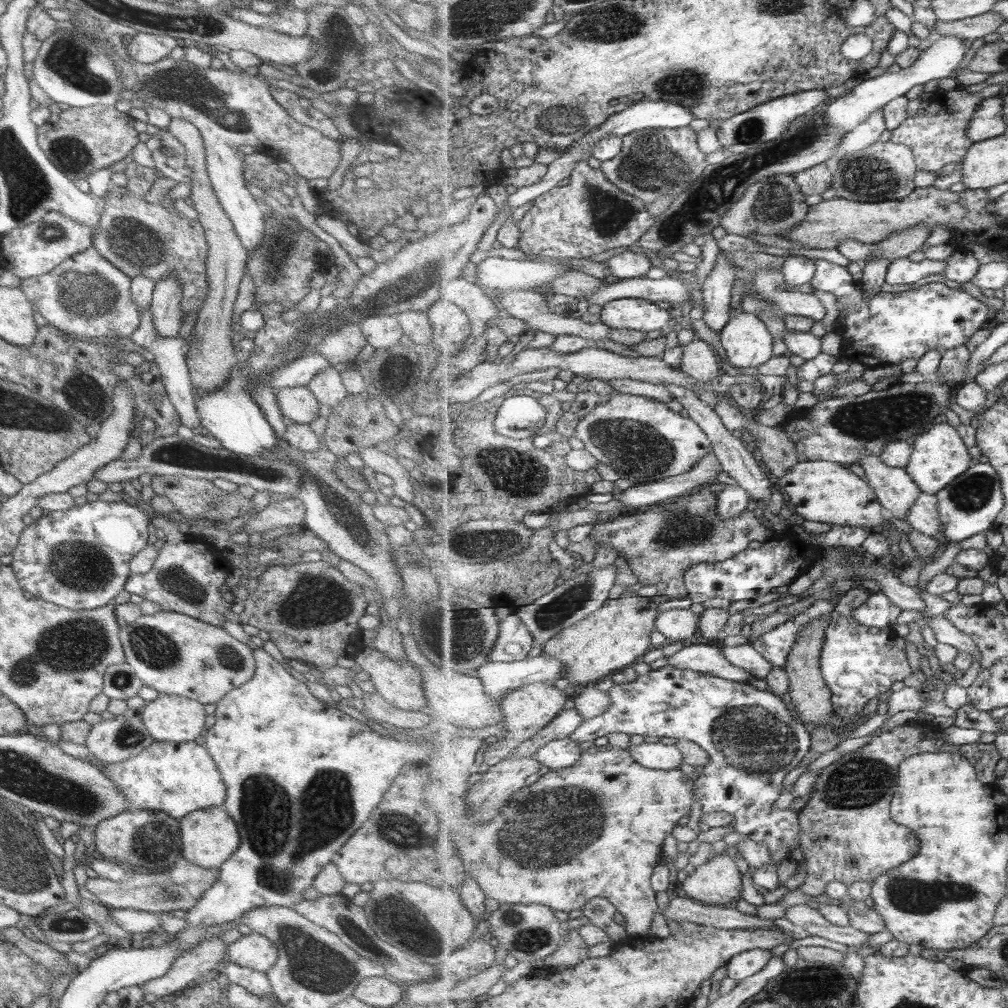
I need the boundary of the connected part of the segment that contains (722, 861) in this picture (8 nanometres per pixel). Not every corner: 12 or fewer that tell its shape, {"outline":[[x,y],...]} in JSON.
{"outline":[[715,856],[680,886],[689,898],[732,906],[743,865]]}

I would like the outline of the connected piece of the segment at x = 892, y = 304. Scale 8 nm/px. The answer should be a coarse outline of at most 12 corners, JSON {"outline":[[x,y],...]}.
{"outline":[[817,259],[842,358],[876,369],[967,342],[987,304],[931,282],[873,298]]}

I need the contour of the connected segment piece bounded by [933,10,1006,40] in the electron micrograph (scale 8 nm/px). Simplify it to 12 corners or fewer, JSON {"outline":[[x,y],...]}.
{"outline":[[992,10],[947,22],[936,19],[934,36],[979,40],[1005,24]]}

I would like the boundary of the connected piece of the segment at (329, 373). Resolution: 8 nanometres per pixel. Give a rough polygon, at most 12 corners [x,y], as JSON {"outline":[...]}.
{"outline":[[338,366],[305,385],[317,403],[331,409],[347,395]]}

